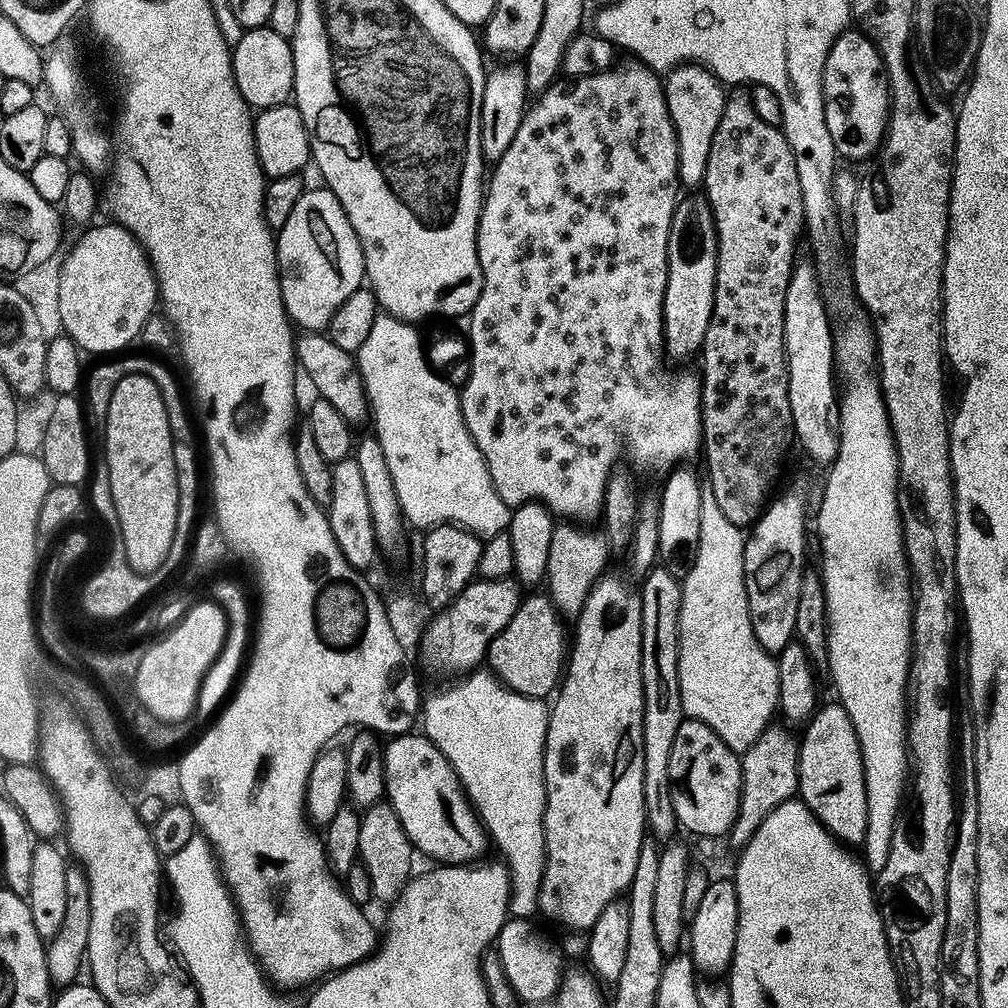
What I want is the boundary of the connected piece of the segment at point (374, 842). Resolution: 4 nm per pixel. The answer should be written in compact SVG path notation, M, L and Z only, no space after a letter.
M380 801L365 811L360 821L359 852L360 862L371 881L373 897L386 904L393 903L396 897L404 891L404 887L411 877L414 849L396 811L387 801Z

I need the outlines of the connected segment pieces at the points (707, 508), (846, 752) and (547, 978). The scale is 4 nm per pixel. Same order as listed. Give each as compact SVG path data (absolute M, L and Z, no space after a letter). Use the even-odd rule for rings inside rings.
M710 490L701 491L702 510L698 518L698 526L710 526L710 592L706 592L706 642L712 642L708 652L706 652L706 676L686 676L686 684L680 684L682 696L686 696L688 705L684 707L685 717L693 720L700 720L706 726L710 726L710 730L714 730L714 734L718 734L718 738L722 738L722 742L726 742L726 746L730 746L730 750L737 754L743 754L749 748L754 746L754 742L758 742L758 738L764 733L764 729L773 723L772 715L777 715L779 696L779 666L774 659L773 653L768 652L756 640L756 635L752 629L752 615L748 609L748 595L746 594L746 586L744 585L744 544L738 544L738 534L741 529L734 526L734 522L730 522L730 518L726 518L726 514L722 514L722 510L718 510L718 502L714 502L714 494Z
M843 703L817 707L798 744L798 796L820 823L845 845L859 845L868 829L868 795L858 734Z
M511 917L506 920L497 936L496 951L509 984L519 1001L530 1004L548 1003L559 992L563 979L564 966L559 950L532 924L523 917Z

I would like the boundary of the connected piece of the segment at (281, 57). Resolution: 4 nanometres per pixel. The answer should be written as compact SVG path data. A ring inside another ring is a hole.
M271 26L250 28L232 48L232 69L242 98L253 110L287 104L294 93L294 58L289 37L279 36Z

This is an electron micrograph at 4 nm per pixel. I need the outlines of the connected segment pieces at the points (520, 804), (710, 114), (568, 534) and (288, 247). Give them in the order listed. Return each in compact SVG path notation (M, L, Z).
M476 670L457 684L436 692L422 704L423 735L450 762L460 784L472 801L491 843L504 851L510 876L518 886L510 893L510 908L528 908L535 913L540 895L540 879L544 876L544 743L548 733L549 709L543 699L523 696L500 683L499 676L488 670Z
M696 63L677 65L667 73L663 85L666 106L674 122L678 142L679 183L692 190L695 189L692 188L695 184L697 187L704 183L704 175L710 162L710 148L714 146L714 134L718 130L718 124L722 122L726 88L714 73Z
M560 522L553 527L552 537L550 538L550 558L548 559L548 570L546 573L546 589L547 595L550 597L552 605L555 606L561 614L579 614L582 606L586 602L586 598L590 594L592 587L596 585L596 581L605 575L610 559L610 551L608 547L608 538L603 531L595 532L592 526L581 526L576 522Z
M327 186L309 187L294 202L286 226L276 236L280 293L288 319L305 333L323 333L334 314L365 283L364 251L342 210L342 202Z

